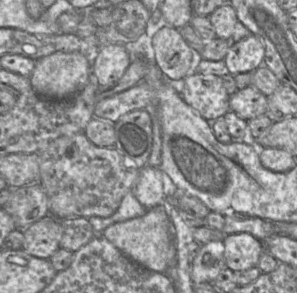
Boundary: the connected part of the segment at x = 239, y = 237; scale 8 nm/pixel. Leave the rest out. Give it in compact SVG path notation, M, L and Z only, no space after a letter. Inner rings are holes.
M249 233L227 235L223 243L226 267L234 272L256 267L264 252L263 242Z

